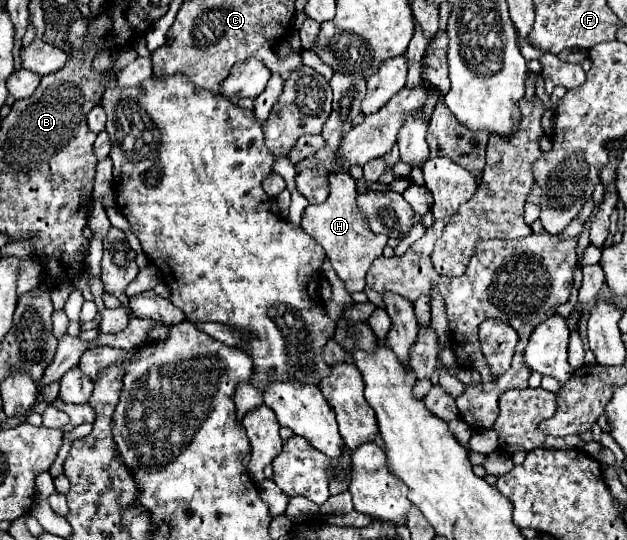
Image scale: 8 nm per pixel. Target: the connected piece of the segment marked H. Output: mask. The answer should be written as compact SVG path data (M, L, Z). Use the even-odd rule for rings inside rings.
M330 174L328 200L318 206L308 206L302 216L304 232L310 234L326 250L326 256L338 278L346 284L348 294L362 292L366 288L366 272L372 262L382 256L382 250L388 240L386 236L370 232L368 224L364 224L364 218L356 208L356 192L356 182L348 174Z

